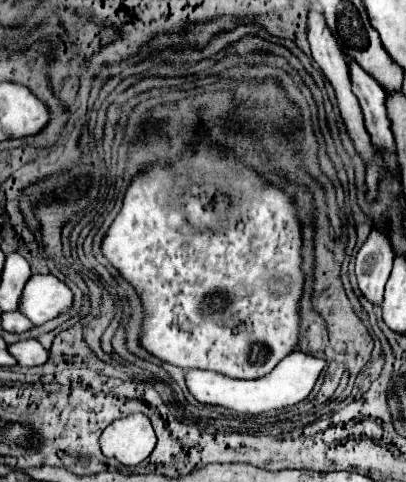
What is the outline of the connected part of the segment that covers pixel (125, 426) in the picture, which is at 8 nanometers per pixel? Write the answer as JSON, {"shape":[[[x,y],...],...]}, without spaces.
{"shape":[[[130,414],[114,420],[102,434],[104,454],[116,458],[124,466],[136,466],[150,456],[156,446],[156,434],[150,418],[144,414]]]}

